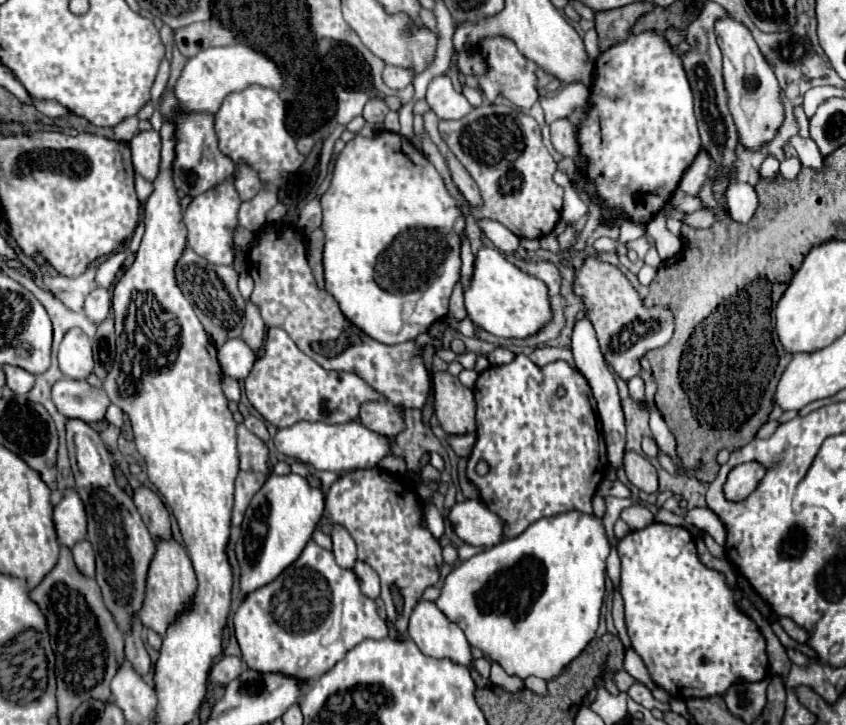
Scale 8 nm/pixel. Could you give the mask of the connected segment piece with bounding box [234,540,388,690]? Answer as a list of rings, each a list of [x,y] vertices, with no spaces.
[[[314,540],[306,544],[300,558],[290,564],[276,580],[254,590],[252,594],[246,594],[244,602],[234,614],[234,630],[248,668],[264,674],[278,672],[296,678],[302,690],[306,690],[310,682],[328,672],[338,660],[344,658],[350,648],[354,648],[362,640],[388,636],[386,622],[378,616],[374,600],[360,592],[360,584],[354,572],[340,568],[334,560],[334,554],[320,548]]]

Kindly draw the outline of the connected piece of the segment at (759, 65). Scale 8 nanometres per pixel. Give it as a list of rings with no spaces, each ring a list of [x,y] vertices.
[[[732,16],[716,20],[718,46],[724,56],[724,80],[730,96],[730,112],[738,128],[740,142],[752,150],[758,150],[762,144],[770,142],[776,136],[778,126],[784,120],[782,102],[780,102],[780,84],[770,68],[770,64],[760,54],[750,30]]]

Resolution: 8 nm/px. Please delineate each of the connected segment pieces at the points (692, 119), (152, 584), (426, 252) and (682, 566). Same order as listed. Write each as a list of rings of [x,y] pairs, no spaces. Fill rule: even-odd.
[[[648,30],[648,32],[640,32],[640,34],[630,34],[628,40],[618,42],[616,46],[608,48],[606,52],[602,52],[596,58],[596,72],[594,72],[594,86],[590,88],[590,110],[586,120],[582,122],[582,128],[578,130],[578,144],[580,144],[580,154],[588,158],[588,166],[584,168],[584,174],[588,180],[592,180],[594,188],[596,188],[596,196],[610,208],[620,210],[628,220],[636,222],[636,224],[644,224],[650,218],[656,216],[656,212],[670,200],[672,192],[678,188],[678,182],[682,178],[682,174],[686,172],[686,168],[692,164],[692,160],[698,156],[700,152],[700,134],[698,134],[698,126],[696,126],[696,116],[694,116],[694,98],[692,98],[692,90],[684,72],[684,64],[682,64],[682,54],[676,52],[676,48],[662,38],[660,32]]]
[[[174,538],[158,540],[156,552],[154,552],[154,558],[150,562],[148,576],[146,576],[146,598],[144,598],[142,608],[138,610],[142,624],[156,630],[160,636],[164,636],[168,624],[176,618],[176,614],[190,608],[194,592],[196,592],[196,574],[182,544],[176,542]]]
[[[380,130],[376,136],[354,136],[338,154],[330,188],[322,200],[324,278],[342,314],[364,334],[382,344],[400,344],[426,332],[430,324],[448,314],[448,302],[460,280],[460,246],[466,216],[446,190],[434,164],[416,150],[408,138]]]
[[[654,522],[622,538],[618,554],[622,562],[620,592],[624,598],[626,630],[632,640],[632,648],[644,660],[652,680],[672,698],[708,698],[724,694],[736,680],[756,682],[768,674],[764,636],[756,628],[754,620],[736,606],[740,590],[728,588],[720,572],[706,568],[698,560],[694,538],[686,528]]]

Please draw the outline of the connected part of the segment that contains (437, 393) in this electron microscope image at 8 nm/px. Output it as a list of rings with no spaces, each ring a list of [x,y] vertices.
[[[448,372],[434,374],[434,406],[446,434],[472,434],[476,430],[474,394]]]

